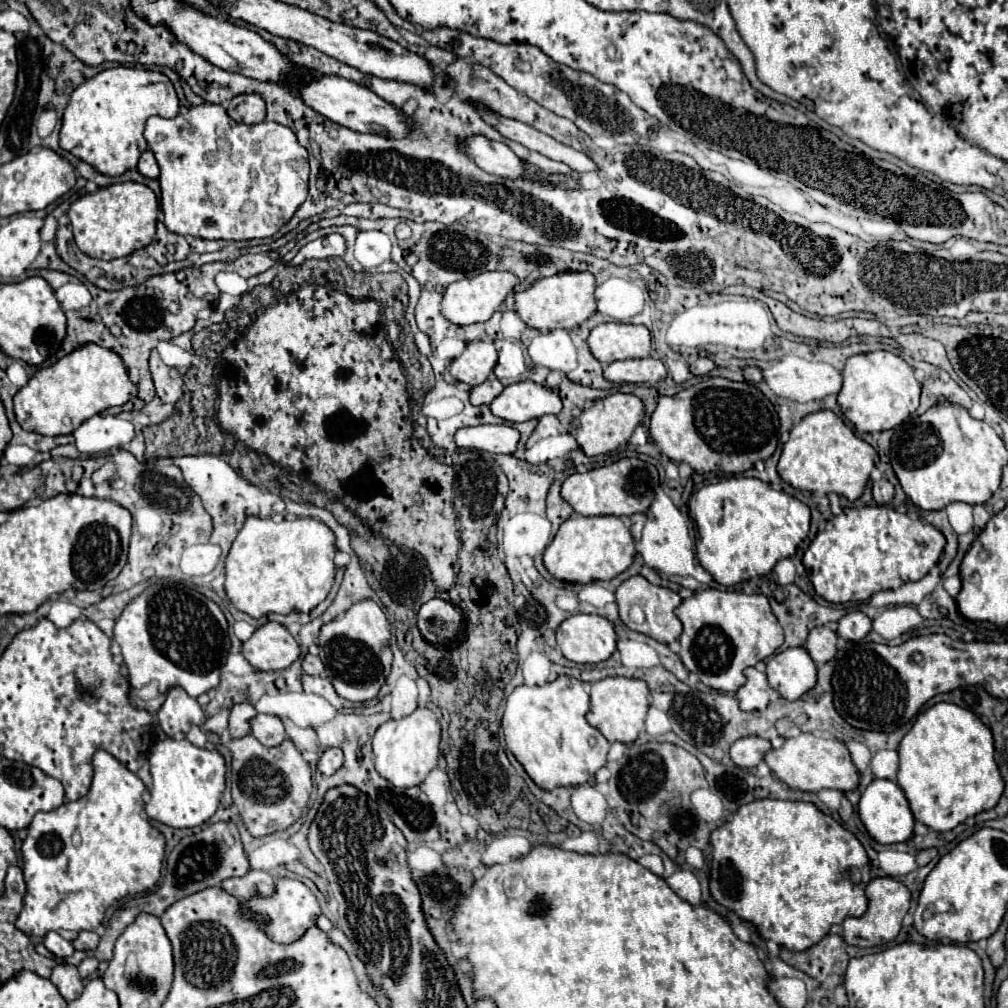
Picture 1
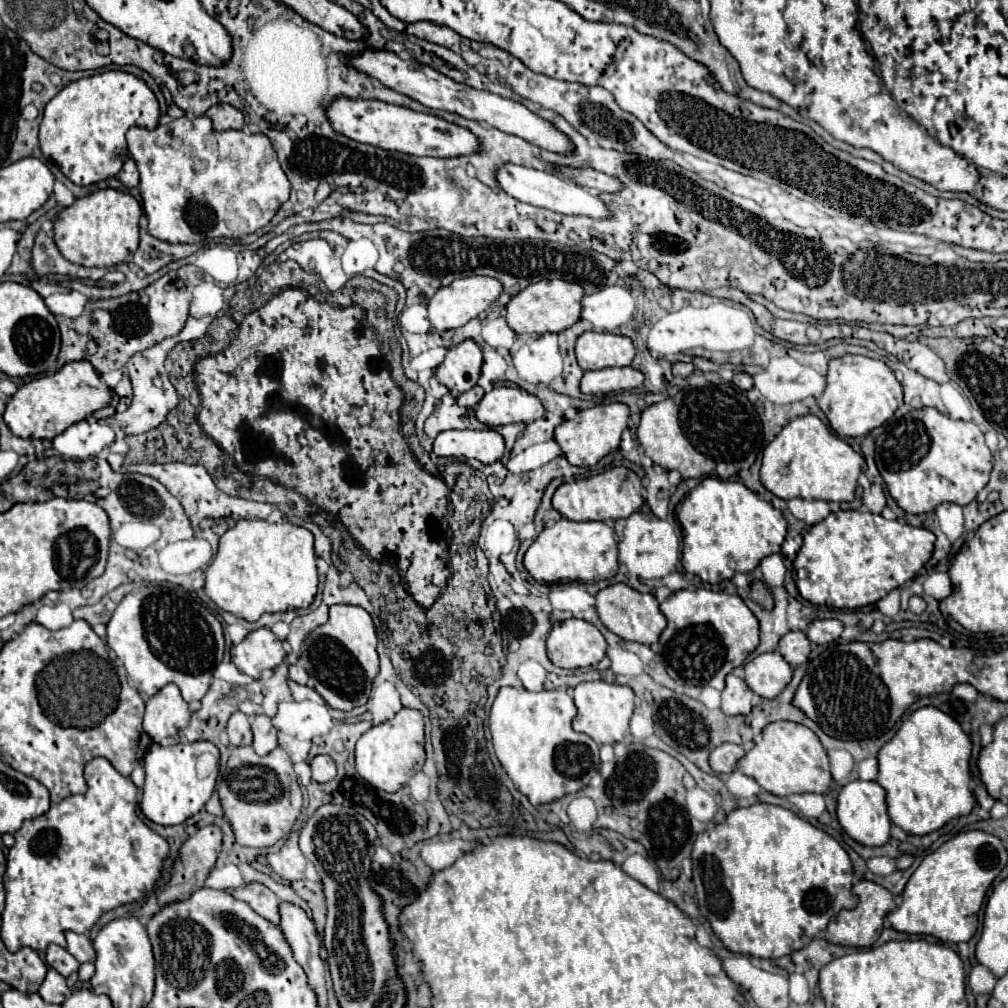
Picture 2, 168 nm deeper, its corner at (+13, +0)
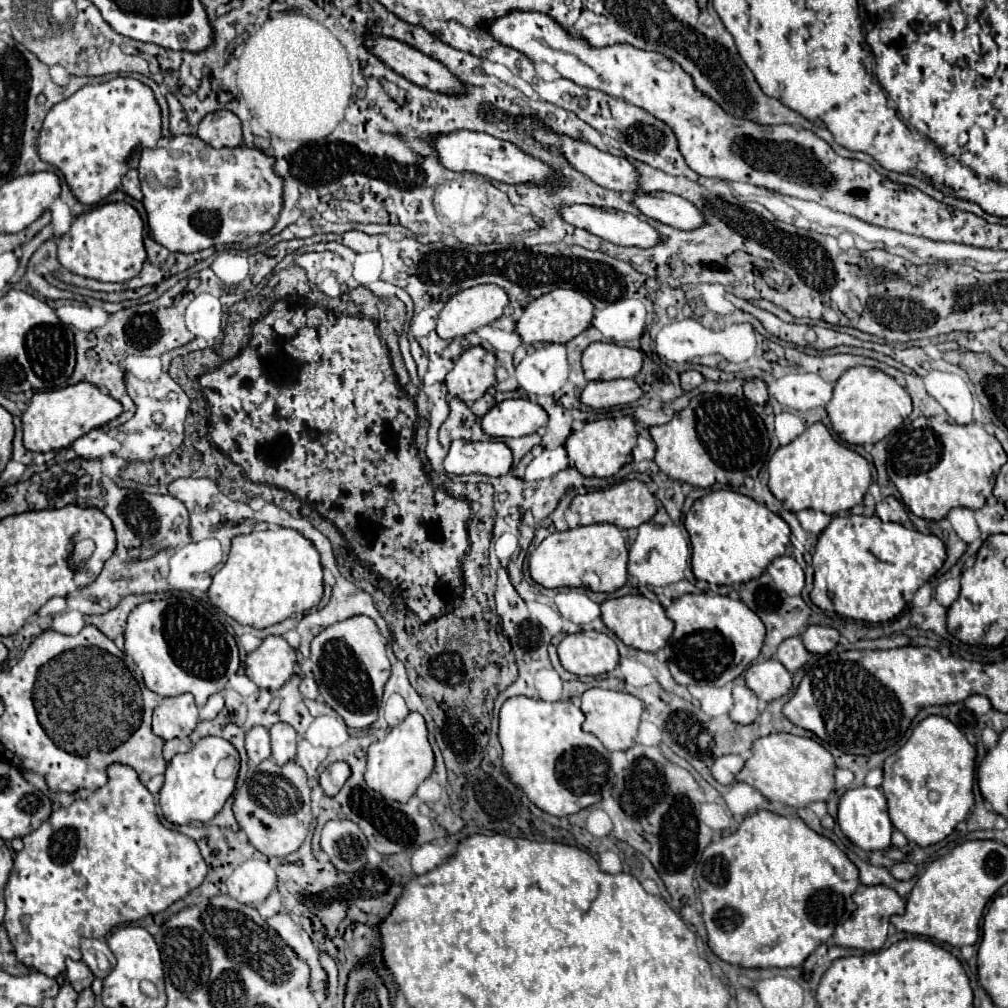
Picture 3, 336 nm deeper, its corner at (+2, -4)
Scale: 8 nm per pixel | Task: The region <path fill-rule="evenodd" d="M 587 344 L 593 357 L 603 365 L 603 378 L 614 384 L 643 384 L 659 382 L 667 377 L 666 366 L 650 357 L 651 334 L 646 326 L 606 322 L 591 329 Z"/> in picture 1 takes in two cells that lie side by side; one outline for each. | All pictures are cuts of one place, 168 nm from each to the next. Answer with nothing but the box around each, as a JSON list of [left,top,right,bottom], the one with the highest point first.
[[587,322,651,366],[603,357,667,384]]

